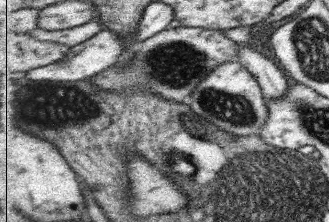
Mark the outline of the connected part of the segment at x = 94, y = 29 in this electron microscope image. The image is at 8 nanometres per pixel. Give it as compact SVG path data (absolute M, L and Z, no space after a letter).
M94 19L90 23L58 31L48 31L38 27L30 31L30 34L42 41L52 41L74 47L84 43L87 39L92 39L94 35L98 35L103 29L102 23Z

